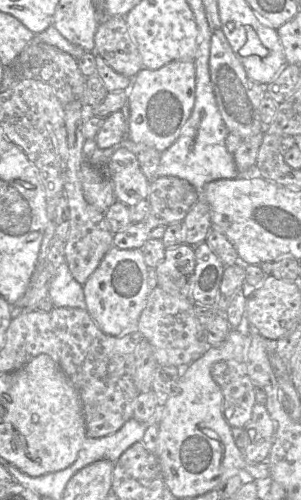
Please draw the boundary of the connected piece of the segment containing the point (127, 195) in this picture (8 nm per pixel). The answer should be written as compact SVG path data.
M126 147L118 148L106 166L117 201L133 206L147 200L150 180L142 172L132 150Z

